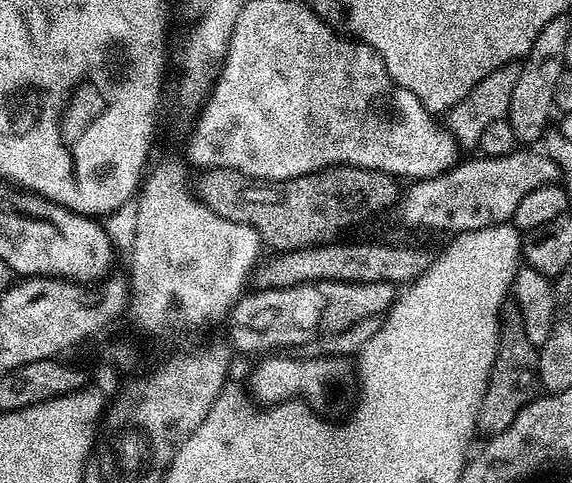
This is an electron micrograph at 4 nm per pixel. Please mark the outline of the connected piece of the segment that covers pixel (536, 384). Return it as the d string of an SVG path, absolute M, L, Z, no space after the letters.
M508 300L504 303L502 311L503 326L500 331L500 347L496 350L496 359L492 365L492 375L488 377L488 387L482 396L482 408L478 408L478 420L476 421L476 434L485 438L493 438L496 434L506 432L510 424L514 424L514 416L522 412L522 408L527 406L533 398L537 397L541 389L540 376L538 373L538 348L526 340L526 332L522 325L522 316L518 312L516 303Z

